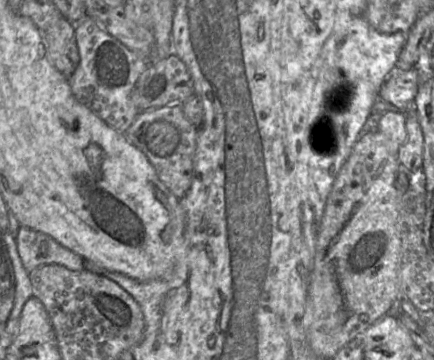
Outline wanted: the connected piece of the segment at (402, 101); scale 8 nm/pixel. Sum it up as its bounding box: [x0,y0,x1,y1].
[379,68,418,113]

